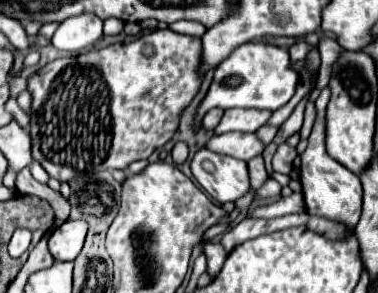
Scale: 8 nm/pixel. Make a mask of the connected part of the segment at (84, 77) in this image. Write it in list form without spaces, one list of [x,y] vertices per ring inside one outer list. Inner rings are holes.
[[[156,29],[130,43],[114,43],[104,49],[92,49],[78,57],[50,61],[28,77],[32,95],[30,137],[32,159],[60,183],[78,177],[92,177],[102,169],[126,169],[132,161],[148,159],[158,147],[164,147],[176,133],[184,109],[196,97],[202,85],[202,41],[172,29]]]

